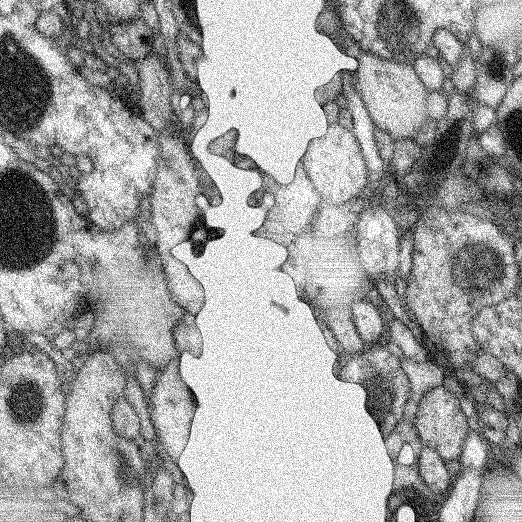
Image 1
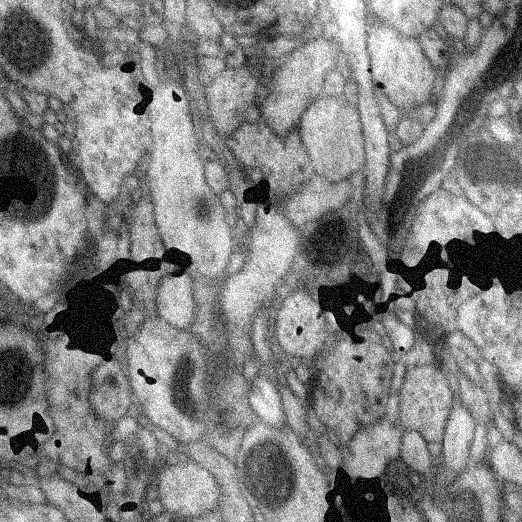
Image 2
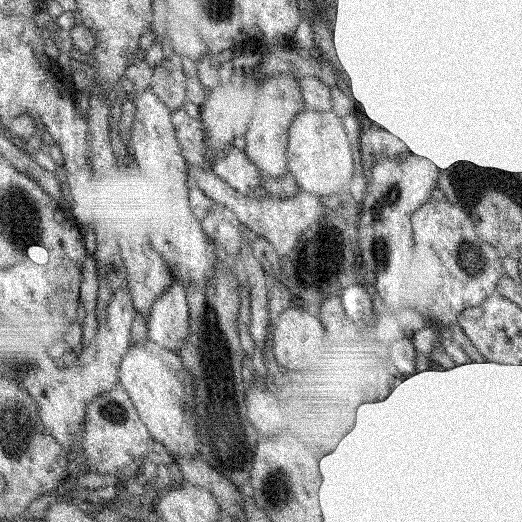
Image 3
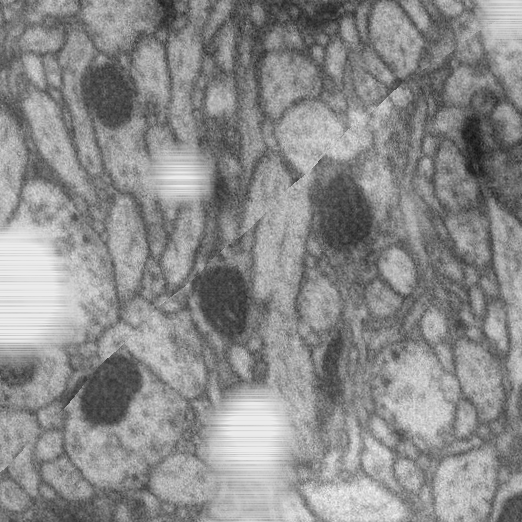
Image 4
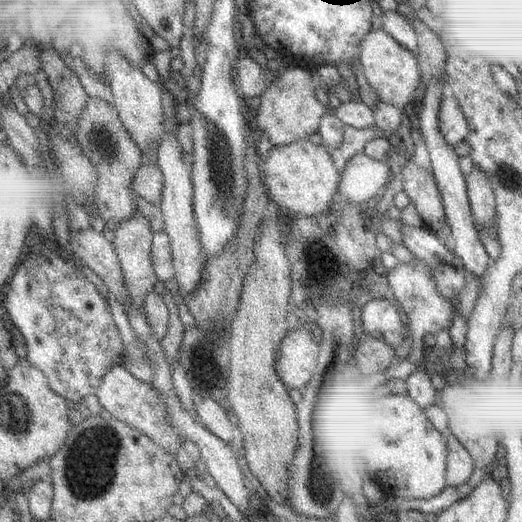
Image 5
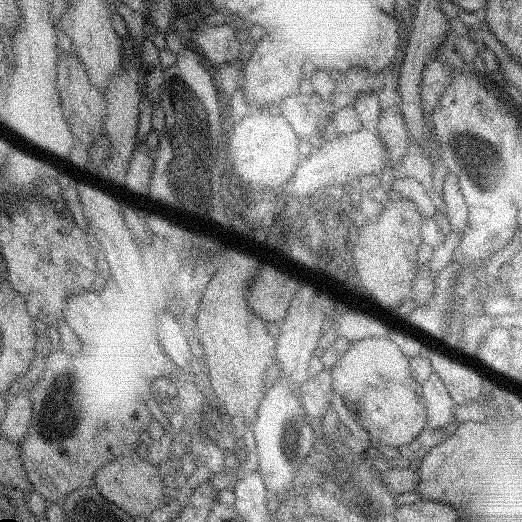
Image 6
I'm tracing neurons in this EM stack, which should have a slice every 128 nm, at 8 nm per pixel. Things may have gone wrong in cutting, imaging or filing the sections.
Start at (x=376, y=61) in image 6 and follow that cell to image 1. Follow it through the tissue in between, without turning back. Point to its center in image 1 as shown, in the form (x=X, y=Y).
(x=396, y=98)

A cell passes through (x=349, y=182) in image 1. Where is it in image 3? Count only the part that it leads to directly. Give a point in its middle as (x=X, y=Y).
(x=320, y=158)

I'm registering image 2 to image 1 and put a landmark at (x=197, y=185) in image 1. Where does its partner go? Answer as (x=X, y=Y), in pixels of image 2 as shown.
(x=202, y=156)

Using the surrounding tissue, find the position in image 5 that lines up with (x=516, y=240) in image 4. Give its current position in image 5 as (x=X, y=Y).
(x=499, y=289)

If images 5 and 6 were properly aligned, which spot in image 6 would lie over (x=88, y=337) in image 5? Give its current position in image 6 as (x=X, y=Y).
(x=72, y=269)

